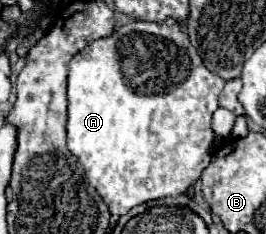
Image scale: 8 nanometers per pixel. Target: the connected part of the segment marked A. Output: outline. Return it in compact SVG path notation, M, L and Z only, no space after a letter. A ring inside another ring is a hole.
M165 19L163 23L131 21L113 35L89 43L71 59L67 79L67 147L81 161L89 183L109 205L111 215L121 217L141 203L183 195L197 183L203 169L211 163L215 139L211 117L219 107L217 97L223 85L225 81L203 65L183 25L175 19Z

